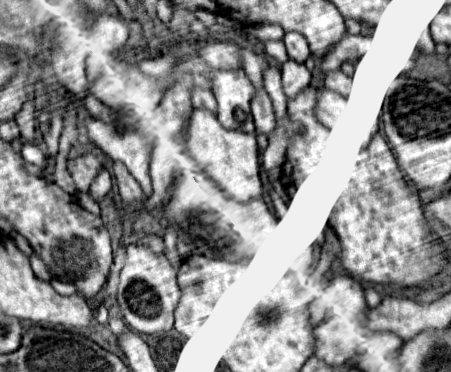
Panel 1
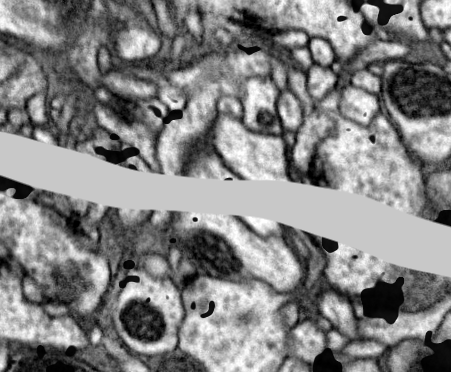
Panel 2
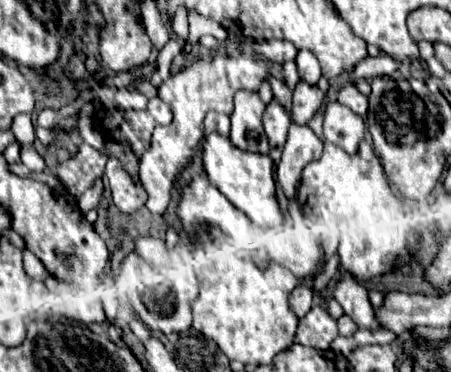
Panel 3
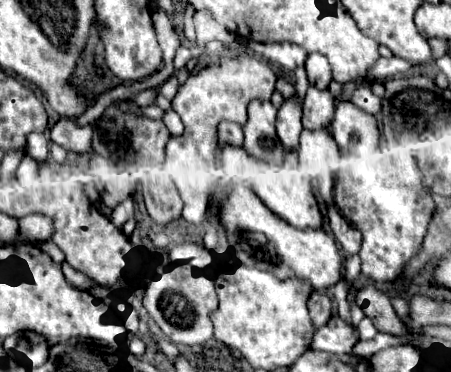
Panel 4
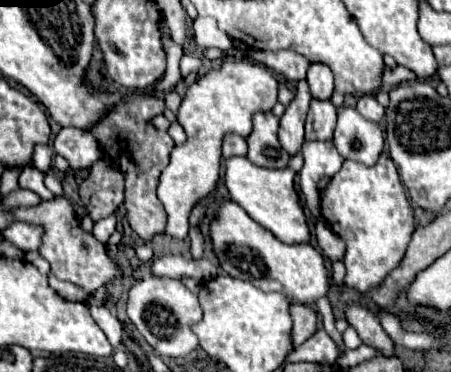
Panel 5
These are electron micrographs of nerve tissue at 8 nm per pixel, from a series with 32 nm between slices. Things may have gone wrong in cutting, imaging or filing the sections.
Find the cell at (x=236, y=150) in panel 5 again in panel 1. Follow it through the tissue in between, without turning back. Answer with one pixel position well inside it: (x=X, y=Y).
(x=201, y=99)

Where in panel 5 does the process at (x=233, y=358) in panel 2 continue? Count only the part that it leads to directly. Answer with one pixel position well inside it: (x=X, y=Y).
(x=250, y=331)

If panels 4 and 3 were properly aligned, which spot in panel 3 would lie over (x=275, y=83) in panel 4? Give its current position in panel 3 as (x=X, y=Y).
(x=263, y=78)

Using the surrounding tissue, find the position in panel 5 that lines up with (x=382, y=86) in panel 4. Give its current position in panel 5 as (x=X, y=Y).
(x=385, y=95)

